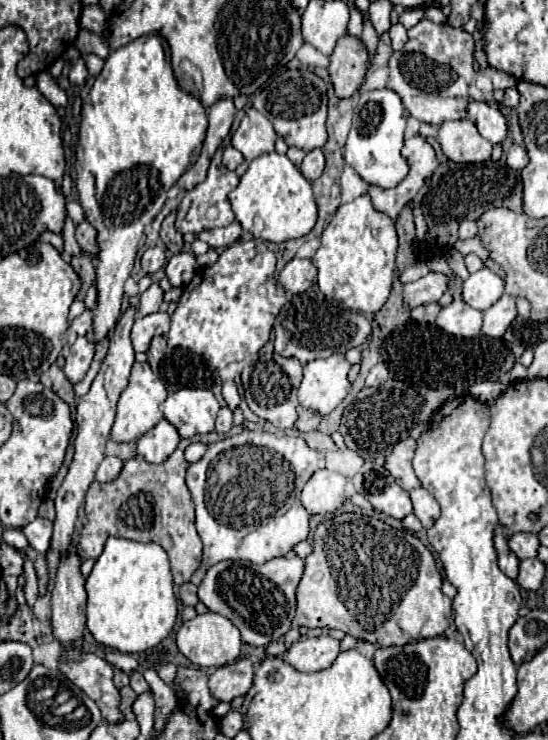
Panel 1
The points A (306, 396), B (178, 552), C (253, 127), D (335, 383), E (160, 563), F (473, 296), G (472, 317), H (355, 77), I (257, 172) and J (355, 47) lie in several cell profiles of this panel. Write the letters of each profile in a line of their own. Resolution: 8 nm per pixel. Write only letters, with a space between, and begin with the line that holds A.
A D
B
C
E
F
G
H J
I

